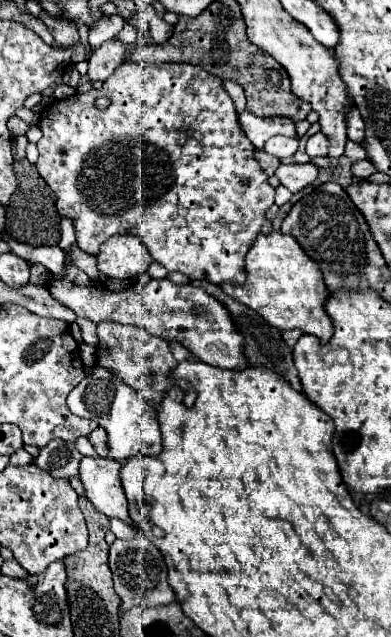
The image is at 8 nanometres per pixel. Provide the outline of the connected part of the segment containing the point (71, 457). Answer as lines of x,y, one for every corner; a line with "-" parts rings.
50,440
50,444
46,444
40,450
36,464
48,470
54,478
72,478
72,476
78,476
80,458
82,454
76,450
74,442

